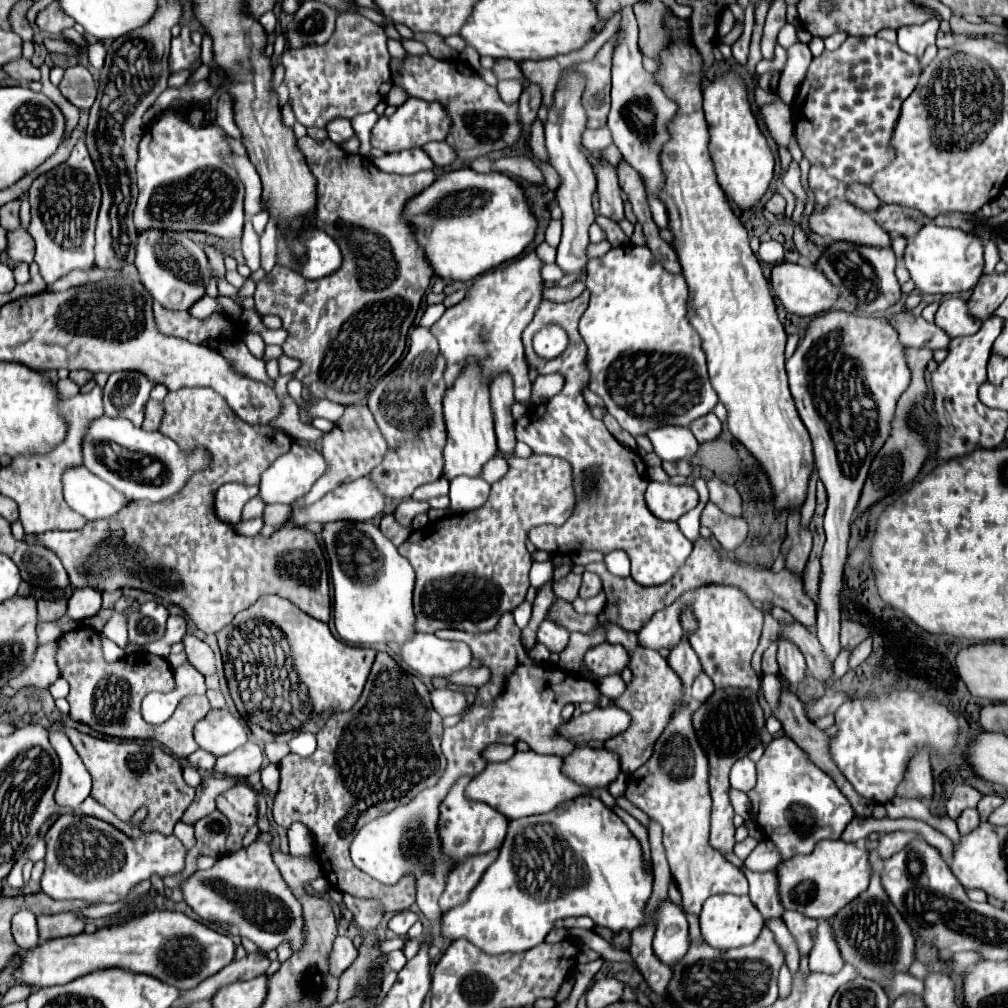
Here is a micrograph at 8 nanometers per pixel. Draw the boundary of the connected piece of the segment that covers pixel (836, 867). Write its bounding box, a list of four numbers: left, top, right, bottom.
[775,840,871,920]

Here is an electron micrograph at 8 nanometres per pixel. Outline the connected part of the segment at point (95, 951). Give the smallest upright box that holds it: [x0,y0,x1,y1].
[13,910,235,992]

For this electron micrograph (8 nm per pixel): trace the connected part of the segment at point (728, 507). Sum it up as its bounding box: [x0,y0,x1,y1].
[707,478,741,516]

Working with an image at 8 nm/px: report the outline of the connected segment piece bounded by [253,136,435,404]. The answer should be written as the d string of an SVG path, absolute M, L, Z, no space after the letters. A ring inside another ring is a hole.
M311 136L299 138L299 148L307 158L311 172L317 178L317 212L313 226L337 236L337 244L343 252L341 268L321 280L299 278L291 268L275 266L267 276L257 284L255 290L255 308L265 314L277 314L283 322L283 328L289 332L283 350L287 356L301 362L299 370L293 372L293 378L299 380L315 400L315 382L319 386L319 398L329 398L339 404L357 404L367 398L369 390L379 378L383 378L395 364L401 360L407 332L415 320L421 298L431 282L431 268L423 256L423 250L415 242L411 226L401 218L405 202L419 194L423 188L433 184L433 170L425 170L411 176L387 174L375 168L375 164L361 156L341 150L337 144L331 144L329 138L317 142Z

